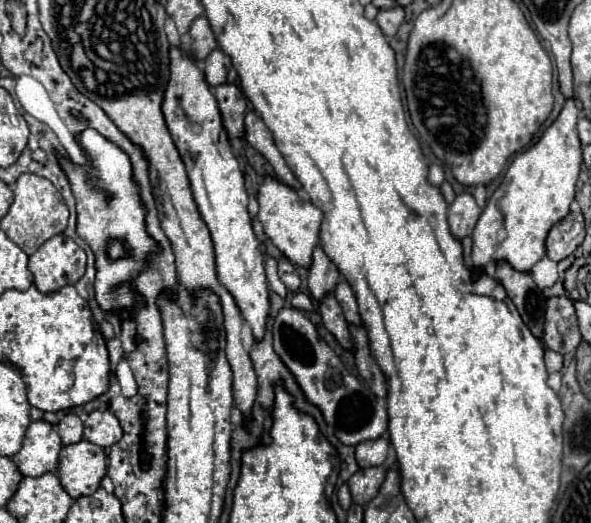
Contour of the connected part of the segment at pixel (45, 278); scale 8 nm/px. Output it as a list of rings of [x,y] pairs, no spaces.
[[[58,234],[30,256],[28,266],[34,274],[34,286],[40,292],[54,292],[84,276],[86,252],[72,238]]]

